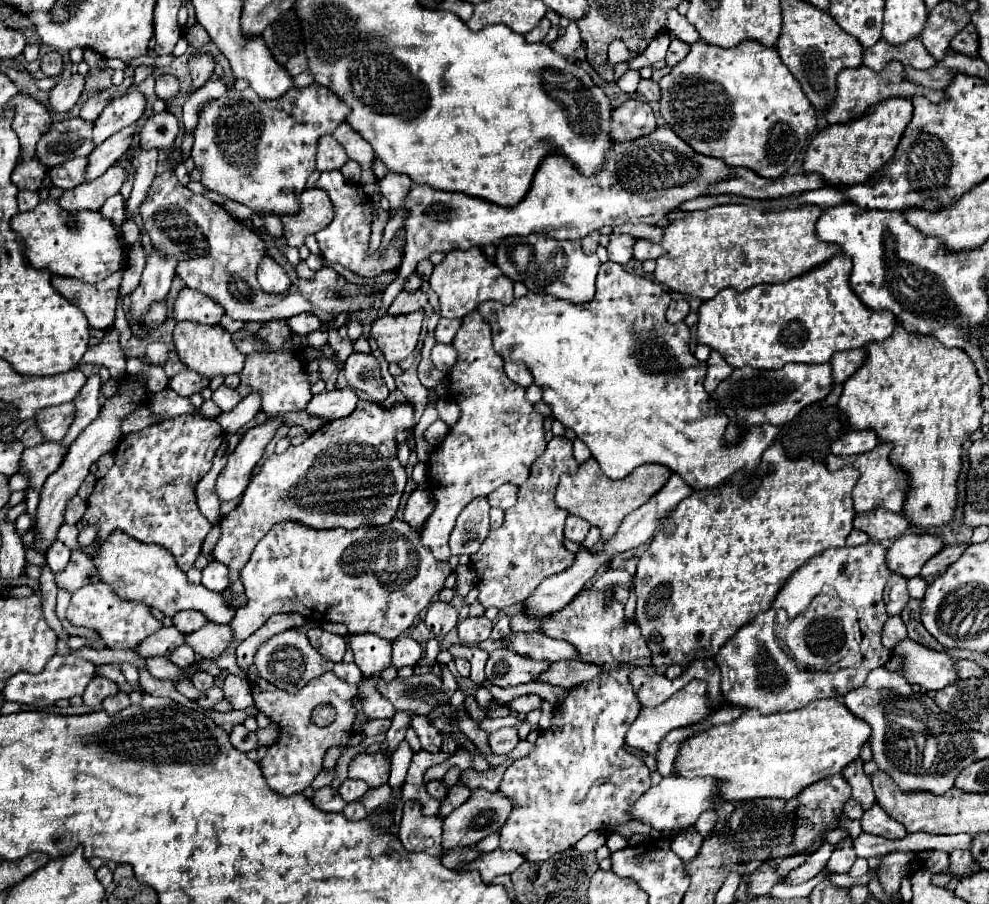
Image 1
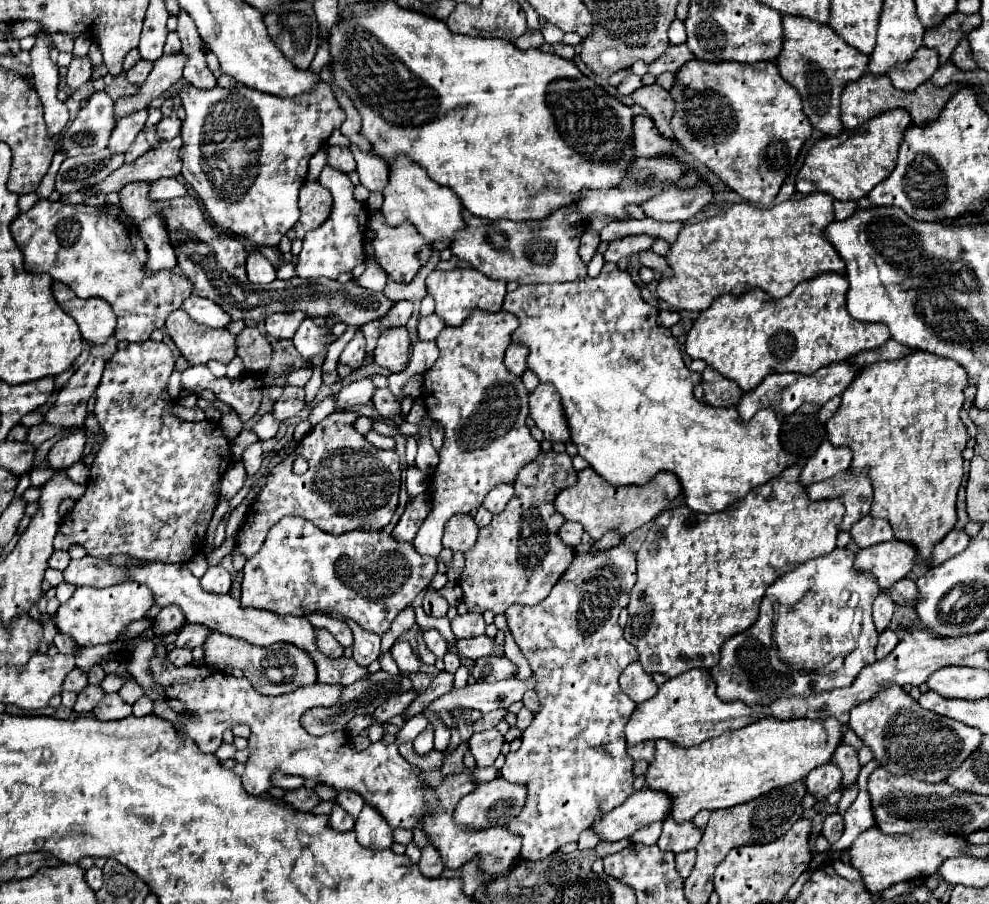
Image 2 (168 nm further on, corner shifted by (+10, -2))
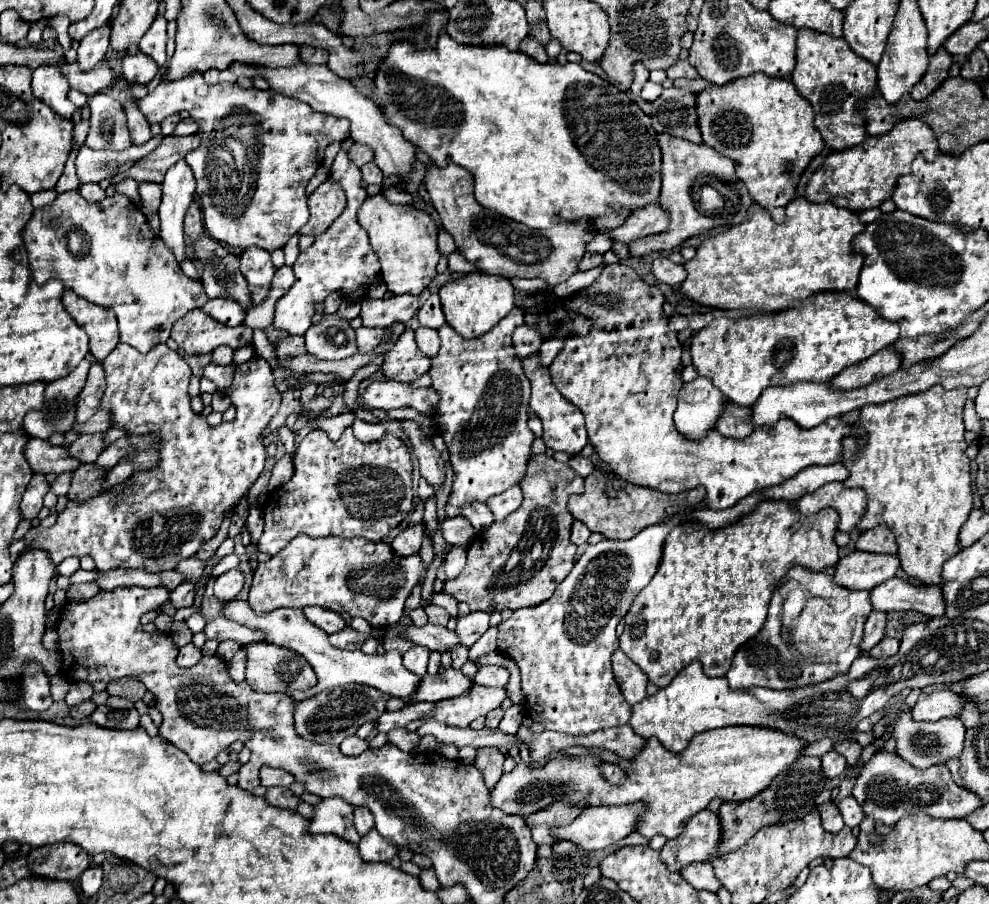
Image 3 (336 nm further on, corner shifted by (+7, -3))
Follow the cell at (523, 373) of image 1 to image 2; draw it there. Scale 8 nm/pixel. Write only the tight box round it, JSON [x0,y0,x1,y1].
[505,343,529,377]

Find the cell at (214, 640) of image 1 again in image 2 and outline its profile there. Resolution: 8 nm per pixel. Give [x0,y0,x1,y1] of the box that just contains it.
[205,631,317,695]

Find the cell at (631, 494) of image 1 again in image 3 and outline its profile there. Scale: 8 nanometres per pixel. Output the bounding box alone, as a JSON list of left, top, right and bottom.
[568,470,704,540]

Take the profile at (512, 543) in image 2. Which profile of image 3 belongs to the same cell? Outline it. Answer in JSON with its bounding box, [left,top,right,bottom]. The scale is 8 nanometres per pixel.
[444,454,584,612]

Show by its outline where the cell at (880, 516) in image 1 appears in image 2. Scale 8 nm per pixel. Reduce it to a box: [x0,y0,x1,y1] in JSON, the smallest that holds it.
[849,515,893,549]

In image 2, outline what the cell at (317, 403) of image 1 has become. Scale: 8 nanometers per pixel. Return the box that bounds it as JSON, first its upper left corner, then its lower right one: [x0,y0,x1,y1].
[337,379,377,411]

